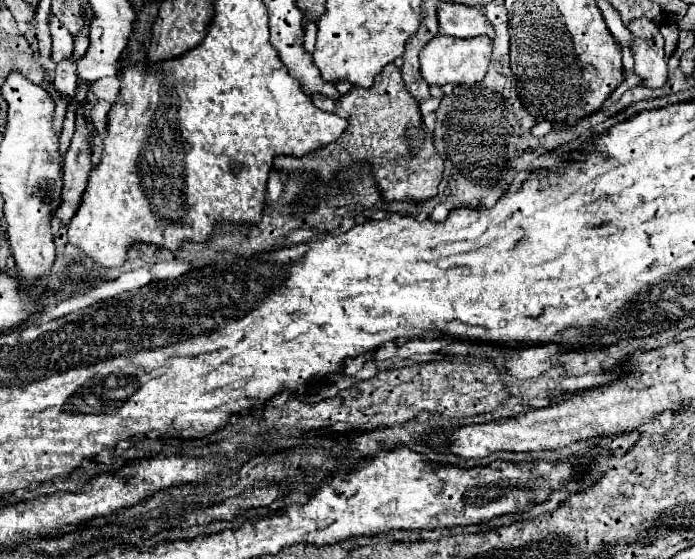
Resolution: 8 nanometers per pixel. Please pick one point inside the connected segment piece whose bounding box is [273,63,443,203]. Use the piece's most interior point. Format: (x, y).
(386, 132)

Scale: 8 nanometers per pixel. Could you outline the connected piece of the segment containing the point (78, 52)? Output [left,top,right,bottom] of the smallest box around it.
[72,23,89,59]

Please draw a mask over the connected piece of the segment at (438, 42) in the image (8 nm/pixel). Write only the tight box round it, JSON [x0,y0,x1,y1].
[419,35,491,87]

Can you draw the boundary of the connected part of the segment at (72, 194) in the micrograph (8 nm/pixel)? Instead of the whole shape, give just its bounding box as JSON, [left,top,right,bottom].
[53,109,93,225]

